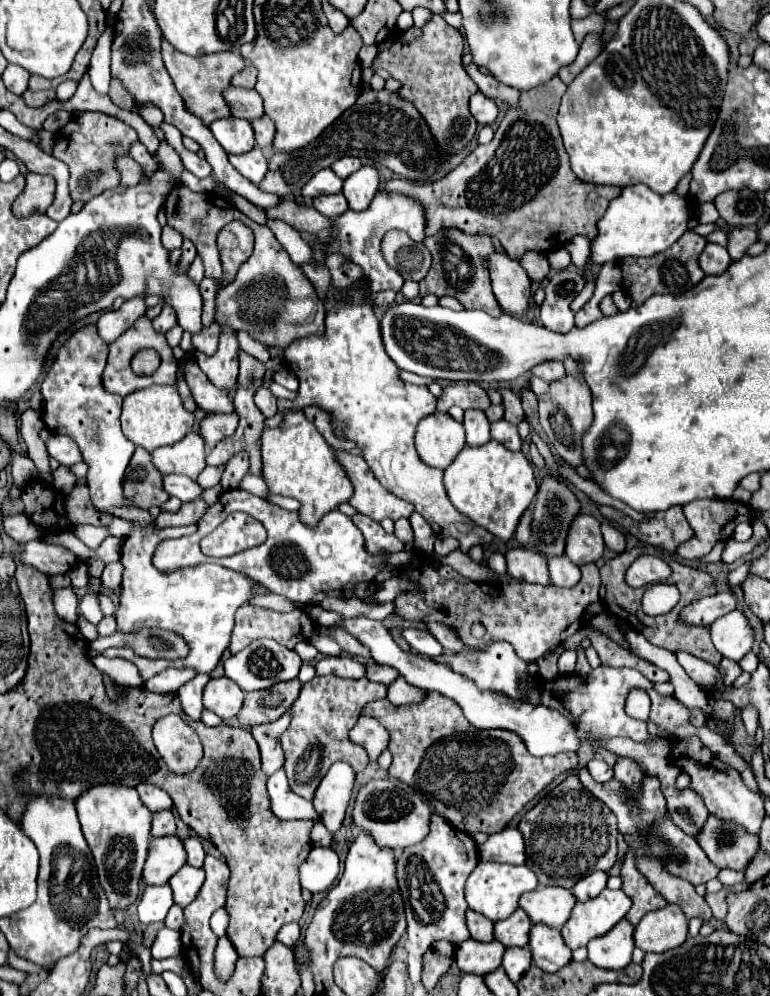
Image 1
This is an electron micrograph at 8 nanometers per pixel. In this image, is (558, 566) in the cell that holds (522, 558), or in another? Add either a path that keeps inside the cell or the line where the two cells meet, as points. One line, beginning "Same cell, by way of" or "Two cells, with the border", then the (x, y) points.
Two cells, with the border (547, 558), (549, 578), (551, 584)

